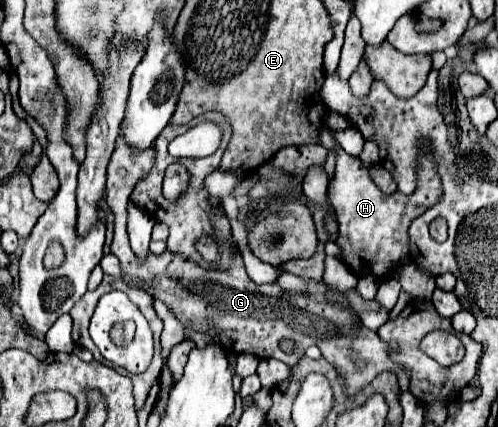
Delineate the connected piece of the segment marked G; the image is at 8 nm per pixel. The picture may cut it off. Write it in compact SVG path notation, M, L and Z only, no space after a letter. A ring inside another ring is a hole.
M117 139L117 147L107 165L105 201L115 215L115 235L111 243L111 253L119 259L123 275L129 275L139 283L147 285L151 289L151 297L161 299L173 311L173 315L189 329L193 331L211 329L217 331L219 337L223 335L225 341L229 339L227 345L235 353L251 353L263 359L273 357L291 367L299 361L299 357L303 357L303 351L309 345L317 345L321 349L321 355L343 377L347 387L345 395L357 395L367 383L371 383L383 371L397 373L401 389L409 391L409 373L391 359L391 353L395 351L395 343L385 343L377 335L377 331L371 331L365 325L361 325L357 315L349 313L351 309L347 309L341 303L315 301L313 297L303 293L291 295L289 291L281 289L277 283L257 285L247 277L241 255L235 255L231 267L225 271L201 269L193 261L187 261L187 257L179 257L179 253L171 253L171 251L163 251L159 255L149 253L147 261L135 259L125 229L127 201L137 181L151 169L153 161L155 161L153 147L145 151L133 147L129 149L123 143L123 139ZM283 339L295 343L293 353L281 351L279 341Z

